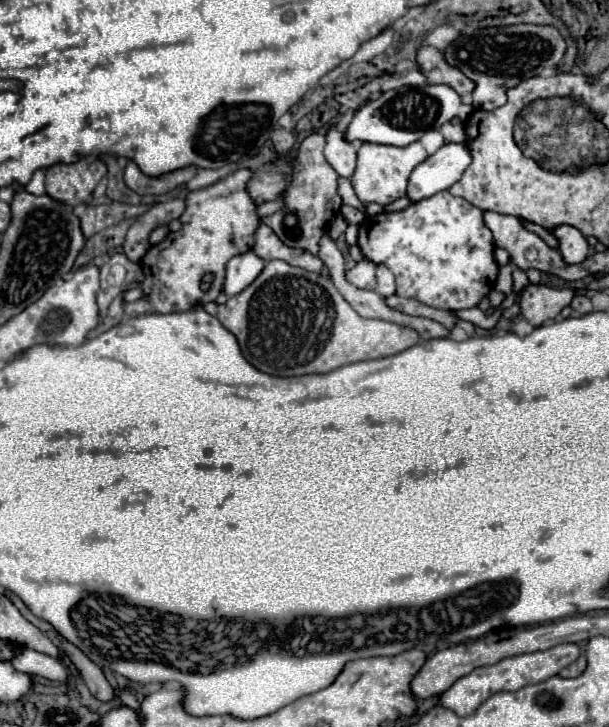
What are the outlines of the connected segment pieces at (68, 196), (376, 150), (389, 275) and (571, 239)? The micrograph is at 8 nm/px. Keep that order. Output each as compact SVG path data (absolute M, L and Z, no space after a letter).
M79 158L73 164L55 164L45 170L47 194L69 206L85 202L95 190L97 182L107 174L103 160Z
M363 142L357 150L357 168L351 176L351 184L355 188L355 194L361 202L377 202L377 204L391 204L393 200L407 194L407 180L411 170L421 164L427 158L425 148L421 142L413 142L409 146L397 148L397 146L383 146L383 144L371 144Z
M377 266L377 294L381 294L383 298L391 296L395 292L395 276L387 266Z
M559 226L553 230L553 234L559 240L559 252L567 264L579 264L587 258L589 244L585 236L571 226Z

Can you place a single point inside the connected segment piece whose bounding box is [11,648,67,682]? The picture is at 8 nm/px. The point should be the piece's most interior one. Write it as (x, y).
(28, 661)

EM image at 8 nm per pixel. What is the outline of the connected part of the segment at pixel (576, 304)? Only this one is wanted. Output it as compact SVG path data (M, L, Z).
M575 294L575 298L571 300L571 308L577 312L577 314L589 314L593 312L593 306L591 306L591 300L583 294Z

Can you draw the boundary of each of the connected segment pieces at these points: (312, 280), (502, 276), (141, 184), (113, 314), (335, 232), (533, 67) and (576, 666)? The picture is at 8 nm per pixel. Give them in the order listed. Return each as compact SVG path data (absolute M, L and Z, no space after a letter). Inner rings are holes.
M283 260L267 262L263 272L225 304L199 306L235 334L247 362L273 376L325 374L351 362L399 354L419 342L419 334L411 328L361 318L329 278Z
M509 262L507 266L501 268L497 284L495 284L495 290L503 292L503 294L511 294L511 288L513 288L513 278L511 278L511 262Z
M129 160L125 166L125 184L141 196L143 194L163 194L163 192L177 188L179 184L189 182L195 176L195 172L197 168L187 166L187 168L179 168L179 170L161 174L161 176L145 176L139 170L139 166L133 160Z
M119 294L113 304L109 306L109 320L113 320L115 324L119 324L123 320L123 294Z
M335 216L333 222L329 224L329 234L331 234L331 238L337 240L337 238L345 232L345 228L347 228L347 222L343 220L343 216Z
M515 24L499 28L475 30L471 36L461 34L451 42L443 56L447 64L461 70L469 80L473 80L473 108L475 110L495 110L507 102L507 88L517 86L521 80L539 74L545 68L555 68L565 54L565 40L559 30L553 26L533 26L533 24Z
M581 654L581 656L579 656L579 660L577 660L577 662L573 662L571 666L563 668L563 670L559 672L559 676L561 676L561 678L577 678L583 670L585 670L585 654Z

